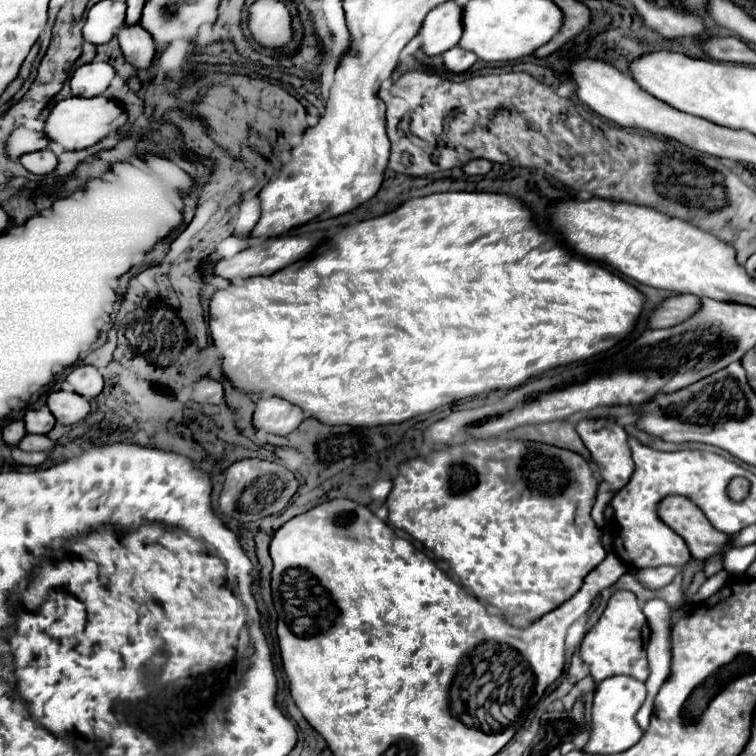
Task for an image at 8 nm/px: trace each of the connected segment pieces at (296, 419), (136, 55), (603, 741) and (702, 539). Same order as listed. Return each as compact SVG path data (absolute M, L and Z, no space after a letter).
M265 396L255 404L251 424L257 432L287 436L301 424L303 418L305 414L297 406L293 408L285 400L279 400L275 396Z
M139 24L133 26L121 26L117 32L121 50L127 58L127 62L135 68L149 68L155 56L155 42L147 30L143 30Z
M613 676L603 680L597 686L595 700L593 700L593 730L587 746L583 748L589 754L617 754L633 744L639 742L643 736L643 730L637 726L635 714L641 708L647 690L643 688L643 682L631 678L631 676Z
M683 496L665 498L659 504L659 516L669 528L685 538L691 556L697 560L707 560L731 542L731 534L715 530L705 514Z

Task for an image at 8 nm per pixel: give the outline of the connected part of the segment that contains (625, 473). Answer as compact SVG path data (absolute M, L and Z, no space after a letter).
M583 418L577 422L577 434L591 452L591 458L601 466L601 476L607 484L611 484L611 490L623 488L635 470L631 450L627 444L627 432L623 430L623 426L619 426L611 418Z

